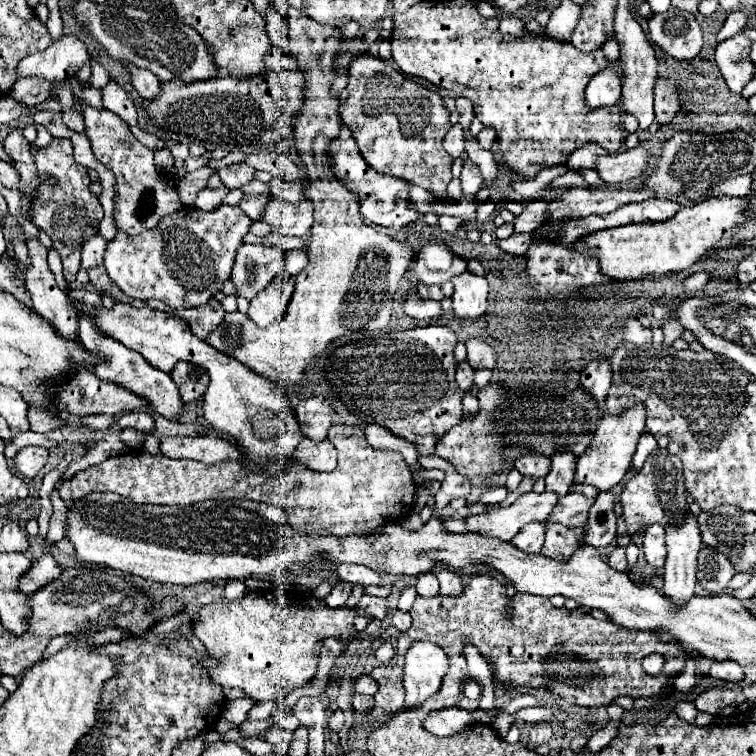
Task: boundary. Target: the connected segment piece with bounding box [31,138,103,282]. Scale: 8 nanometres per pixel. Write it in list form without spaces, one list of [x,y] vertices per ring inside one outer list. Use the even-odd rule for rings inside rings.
[[[53,138],[49,146],[37,150],[35,164],[39,170],[41,186],[39,186],[37,198],[31,200],[33,202],[33,222],[37,228],[45,230],[51,236],[53,248],[59,252],[59,256],[63,260],[65,280],[73,282],[81,268],[81,248],[93,234],[97,234],[99,220],[103,218],[103,208],[101,208],[99,198],[89,192],[87,168],[75,162],[73,144],[69,140]],[[49,178],[57,180],[55,186],[49,184]]]

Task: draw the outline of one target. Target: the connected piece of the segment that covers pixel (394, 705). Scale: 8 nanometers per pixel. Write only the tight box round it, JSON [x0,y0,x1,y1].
[367,666,403,722]

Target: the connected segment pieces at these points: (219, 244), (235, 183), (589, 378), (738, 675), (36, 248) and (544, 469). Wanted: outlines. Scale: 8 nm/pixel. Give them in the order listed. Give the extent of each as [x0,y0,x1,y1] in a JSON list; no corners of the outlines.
[[105,204,253,308],[217,162,255,188],[581,360,613,408],[711,662,743,682],[23,234,79,340],[515,452,551,480]]

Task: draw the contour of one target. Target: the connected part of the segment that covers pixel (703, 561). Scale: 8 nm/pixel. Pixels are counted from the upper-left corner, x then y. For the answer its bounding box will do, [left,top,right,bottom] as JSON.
[697,546,735,594]

